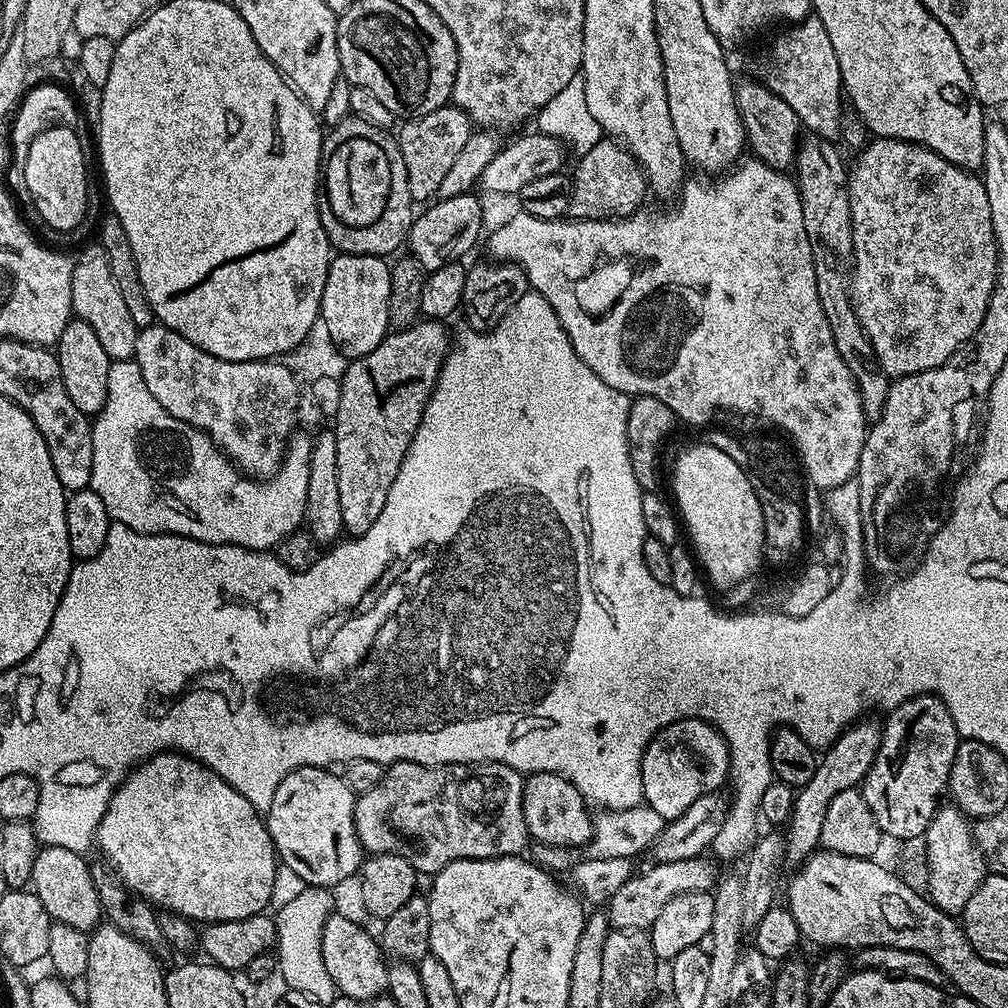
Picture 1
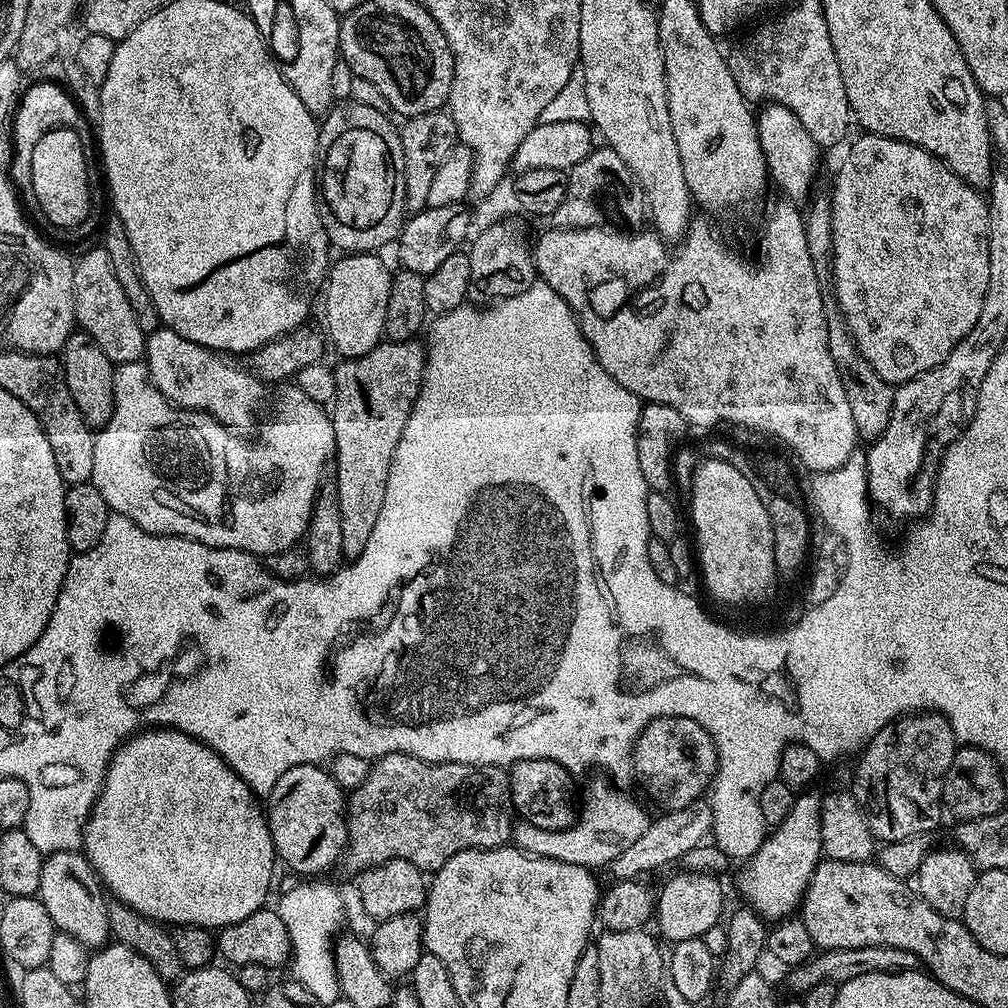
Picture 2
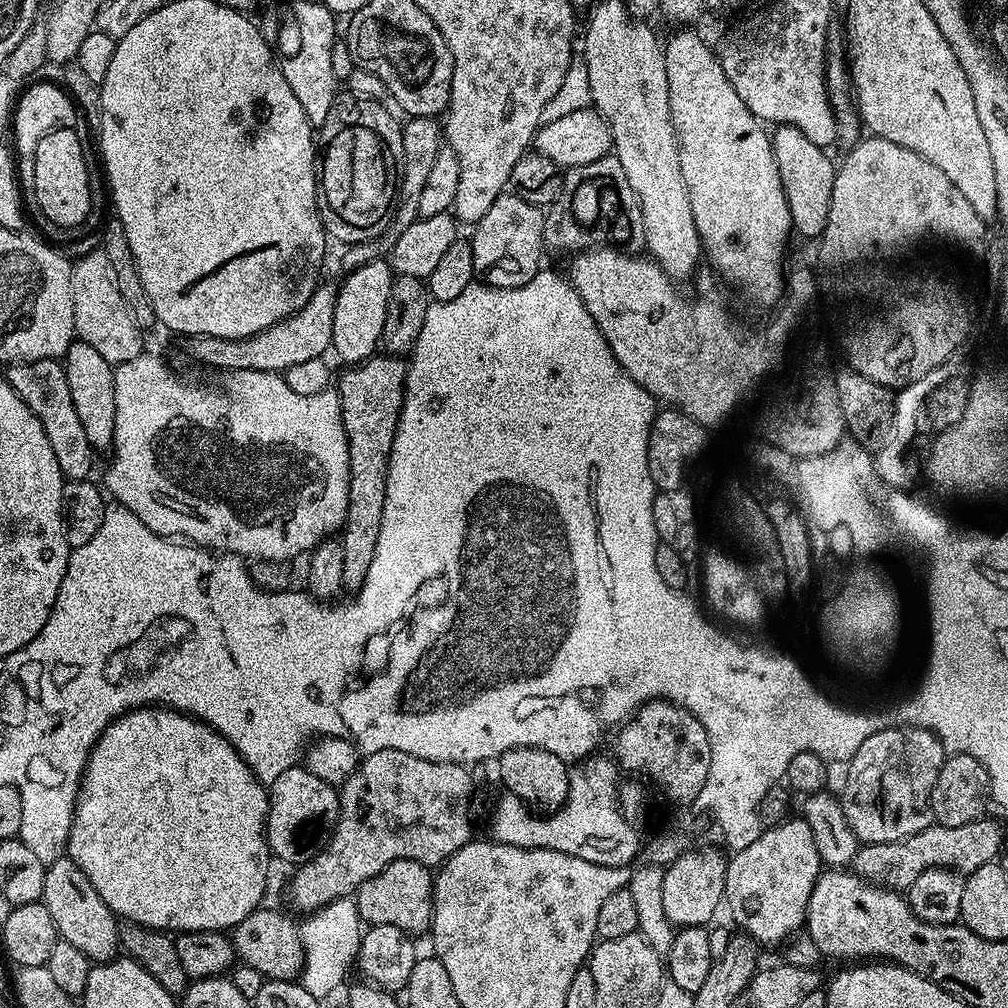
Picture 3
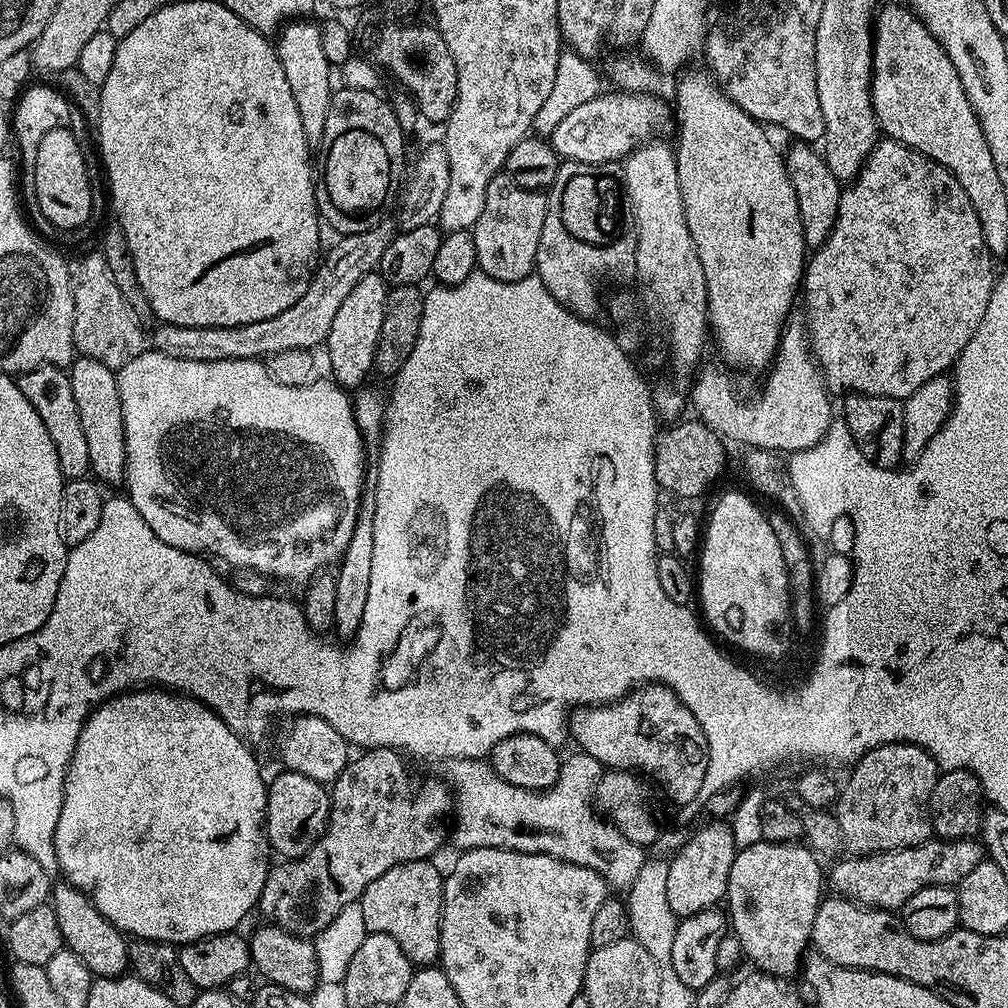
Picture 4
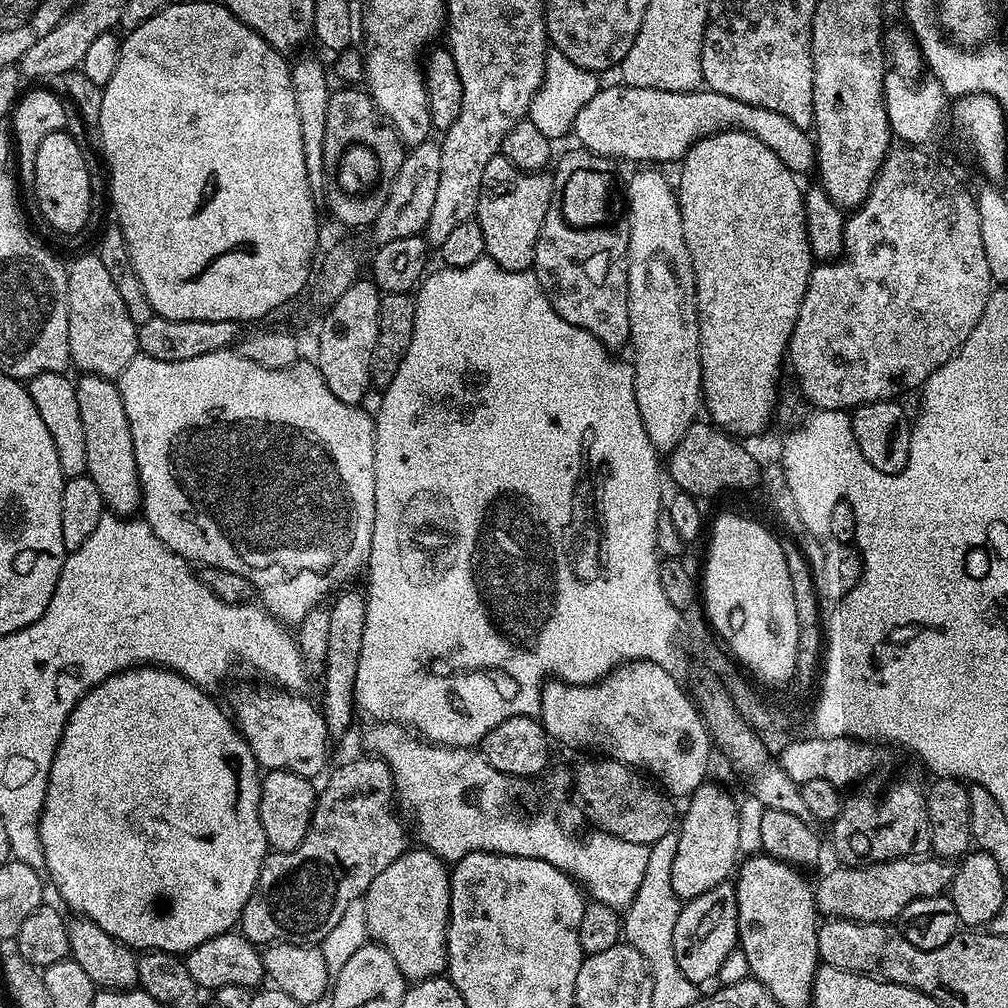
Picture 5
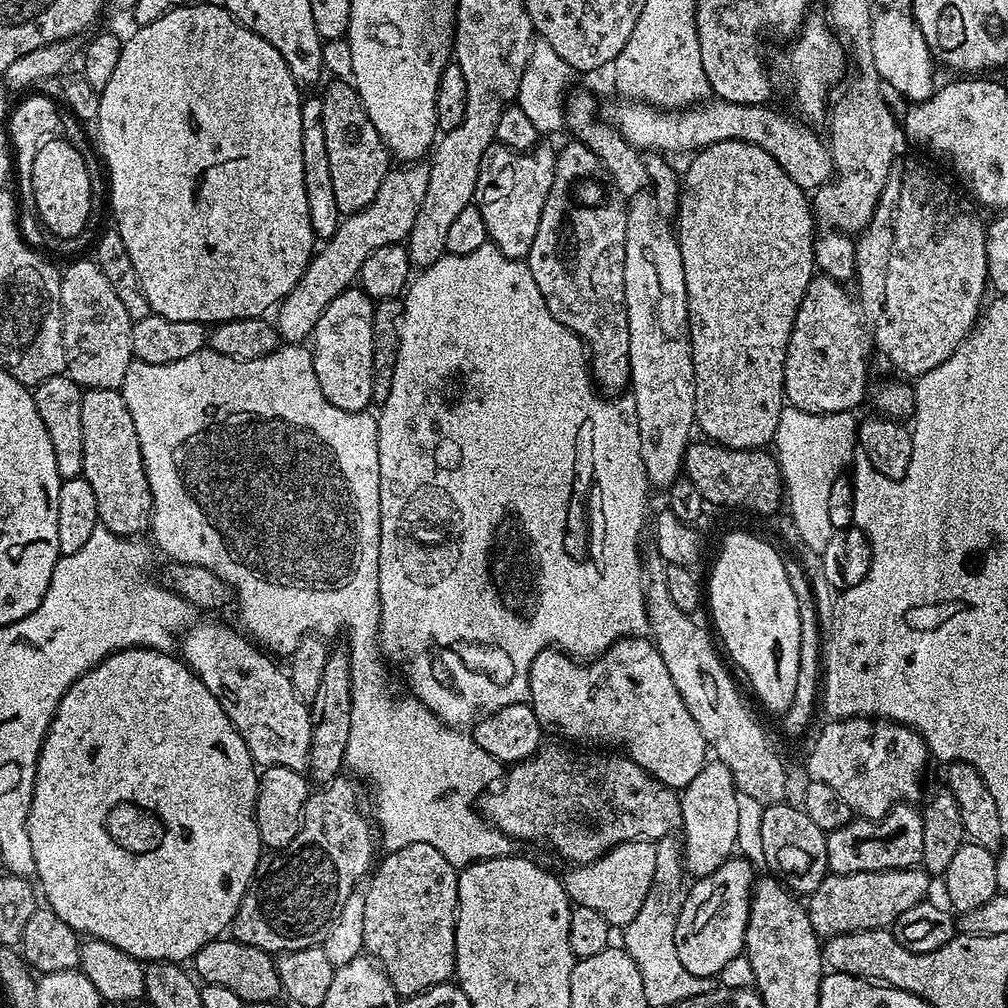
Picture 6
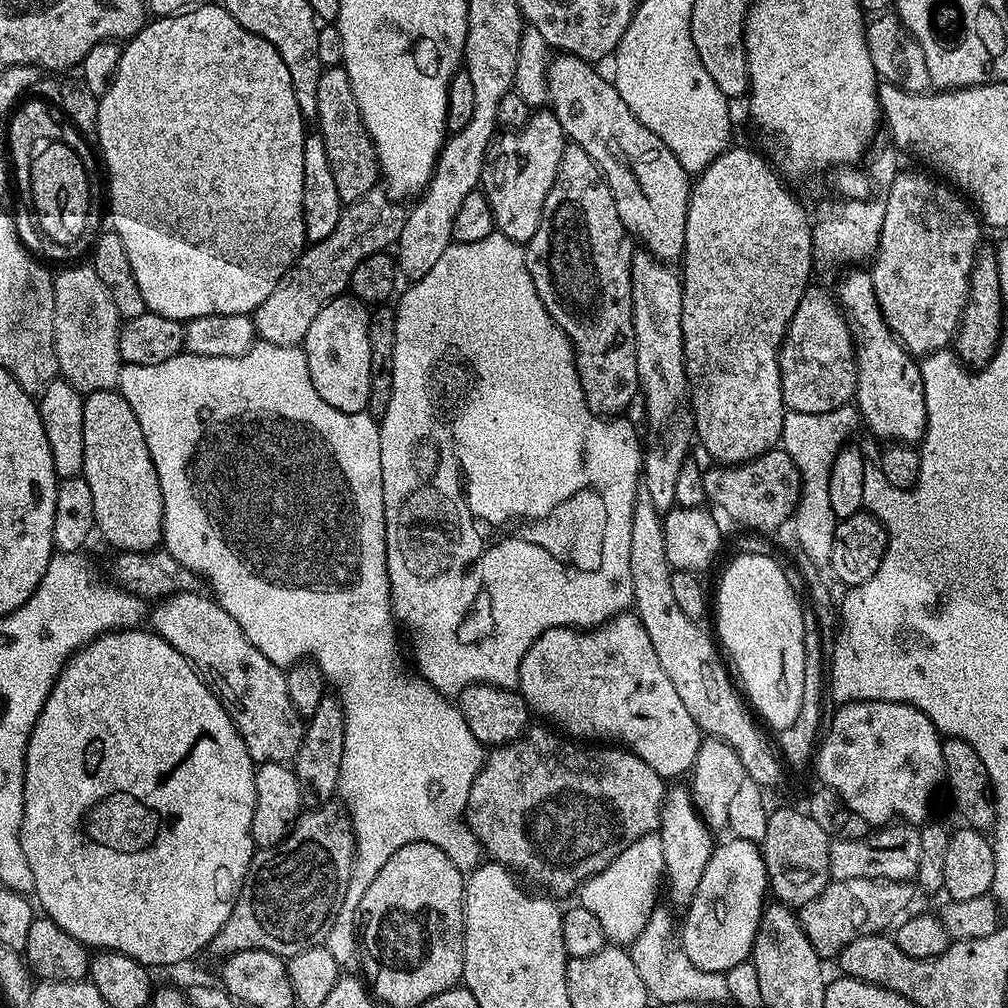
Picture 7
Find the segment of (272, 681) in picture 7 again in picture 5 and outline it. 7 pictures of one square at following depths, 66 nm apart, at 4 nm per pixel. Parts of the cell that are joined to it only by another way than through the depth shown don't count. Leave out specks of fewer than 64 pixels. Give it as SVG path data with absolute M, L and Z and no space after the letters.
M279 686L264 687L268 688L246 689L237 698L234 711L234 723L250 746L257 765L273 772L293 772L316 778L324 767L329 767L330 737L323 713L313 701L311 704L303 700L300 694L293 694Z

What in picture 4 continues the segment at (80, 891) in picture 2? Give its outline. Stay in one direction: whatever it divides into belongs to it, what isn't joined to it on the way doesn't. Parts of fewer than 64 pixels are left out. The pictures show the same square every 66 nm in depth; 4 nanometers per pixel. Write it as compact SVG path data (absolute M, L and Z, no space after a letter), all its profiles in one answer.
M60 882L60 884L57 883L55 887L53 887L50 893L50 903L54 910L54 918L58 918L58 930L62 930L64 947L69 948L74 954L78 954L78 958L82 958L82 962L86 962L86 970L90 970L93 977L122 976L129 971L129 941L126 939L124 933L119 932L118 929L96 909L91 896L88 896L85 892L78 891L76 887L70 883Z

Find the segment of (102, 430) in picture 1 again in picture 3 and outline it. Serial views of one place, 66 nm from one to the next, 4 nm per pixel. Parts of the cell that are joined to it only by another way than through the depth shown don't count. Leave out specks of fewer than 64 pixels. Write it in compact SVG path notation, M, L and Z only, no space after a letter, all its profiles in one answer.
M142 354L138 358L130 358L130 362L122 362L121 364L115 365L114 368L114 406L116 409L114 410L114 434L112 435L112 447L110 449L112 461L109 462L108 469L104 472L102 484L106 489L107 495L115 503L126 506L126 510L138 514L138 518L142 518L142 522L146 522L146 526L150 530L154 530L157 536L183 538L185 541L191 542L199 547L209 550L219 550L221 553L247 558L252 562L257 560L295 561L295 556L300 556L303 552L303 556L311 553L320 543L335 537L343 529L346 510L348 509L348 495L350 494L350 462L348 461L348 439L346 438L346 430L342 426L342 406L340 405L339 391L329 390L319 392L318 394L294 394L294 390L290 390L290 386L286 386L283 375L274 372L259 372L258 370L234 370L233 372L226 372L222 376L222 379L224 379L224 388L203 388L200 384L187 384L186 381L179 380L158 357L148 355Z

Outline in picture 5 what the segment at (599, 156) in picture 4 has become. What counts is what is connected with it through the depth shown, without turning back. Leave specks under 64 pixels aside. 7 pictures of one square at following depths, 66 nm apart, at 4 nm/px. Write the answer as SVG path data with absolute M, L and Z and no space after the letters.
M617 82L609 88L608 85L601 87L594 98L578 110L578 118L572 124L574 137L580 143L577 145L583 151L617 161L644 160L640 162L683 161L684 155L703 136L733 130L750 134L758 138L758 142L770 146L794 173L803 174L816 168L816 146L805 129L794 126L794 122L782 114L774 114L774 110L750 106L738 102L738 98L726 98L726 94L711 90L667 92Z

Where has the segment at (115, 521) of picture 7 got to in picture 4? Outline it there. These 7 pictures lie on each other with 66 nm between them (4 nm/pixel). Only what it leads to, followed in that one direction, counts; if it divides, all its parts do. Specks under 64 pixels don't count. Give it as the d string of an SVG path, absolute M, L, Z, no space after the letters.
M80 356L73 359L67 369L70 378L70 387L74 389L74 403L78 406L78 418L82 418L82 431L86 433L86 446L90 453L90 472L101 485L124 483L124 471L126 470L126 434L122 426L122 398L118 394L118 382L116 372L111 368L102 366L89 356Z

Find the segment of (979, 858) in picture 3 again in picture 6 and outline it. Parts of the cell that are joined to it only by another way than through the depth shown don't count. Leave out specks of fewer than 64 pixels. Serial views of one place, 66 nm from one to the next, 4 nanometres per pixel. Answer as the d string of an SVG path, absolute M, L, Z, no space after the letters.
M923 867L895 868L885 872L859 872L858 874L830 874L807 897L808 917L817 936L841 936L847 932L865 932L875 928L891 929L897 918L906 914L910 906L925 903L929 873Z

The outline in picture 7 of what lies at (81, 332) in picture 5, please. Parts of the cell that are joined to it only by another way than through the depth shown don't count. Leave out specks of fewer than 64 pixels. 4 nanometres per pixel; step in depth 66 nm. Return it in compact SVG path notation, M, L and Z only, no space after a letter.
M87 263L80 264L77 268L64 268L60 273L57 271L52 285L54 286L54 346L60 367L59 375L84 394L115 389L120 382L122 367L118 348L122 317L118 306L114 306L114 298L110 298L110 290L106 290L102 278L98 278L96 271Z

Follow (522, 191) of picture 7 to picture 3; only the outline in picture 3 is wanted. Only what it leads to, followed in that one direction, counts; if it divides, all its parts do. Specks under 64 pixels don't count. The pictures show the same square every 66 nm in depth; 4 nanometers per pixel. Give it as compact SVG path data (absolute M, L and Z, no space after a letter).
M511 194L500 195L494 202L494 206L490 206L490 210L486 210L486 214L482 214L482 218L471 229L470 243L474 250L476 276L483 283L489 284L491 288L521 288L526 286L526 282L530 282L530 278L534 278L534 274L542 271L540 255L546 252L544 217L545 213L542 211L541 205L522 202L522 198Z

